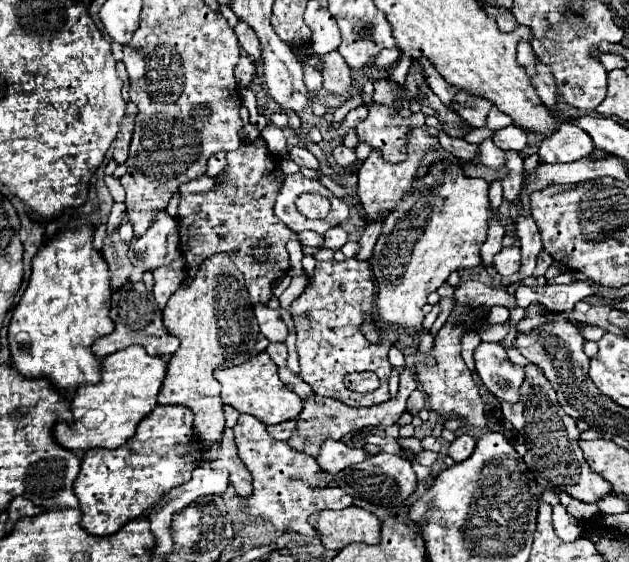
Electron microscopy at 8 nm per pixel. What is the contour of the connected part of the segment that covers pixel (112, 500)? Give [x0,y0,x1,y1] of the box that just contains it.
[73,406,201,536]

